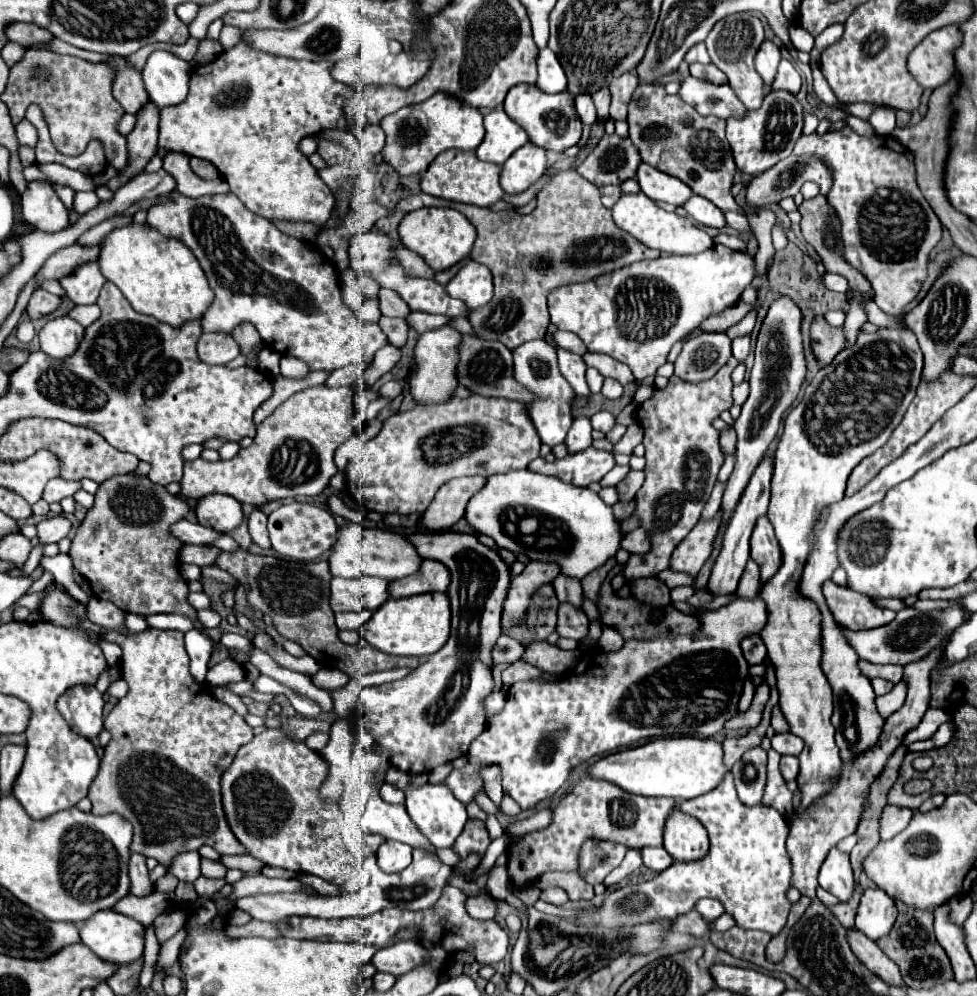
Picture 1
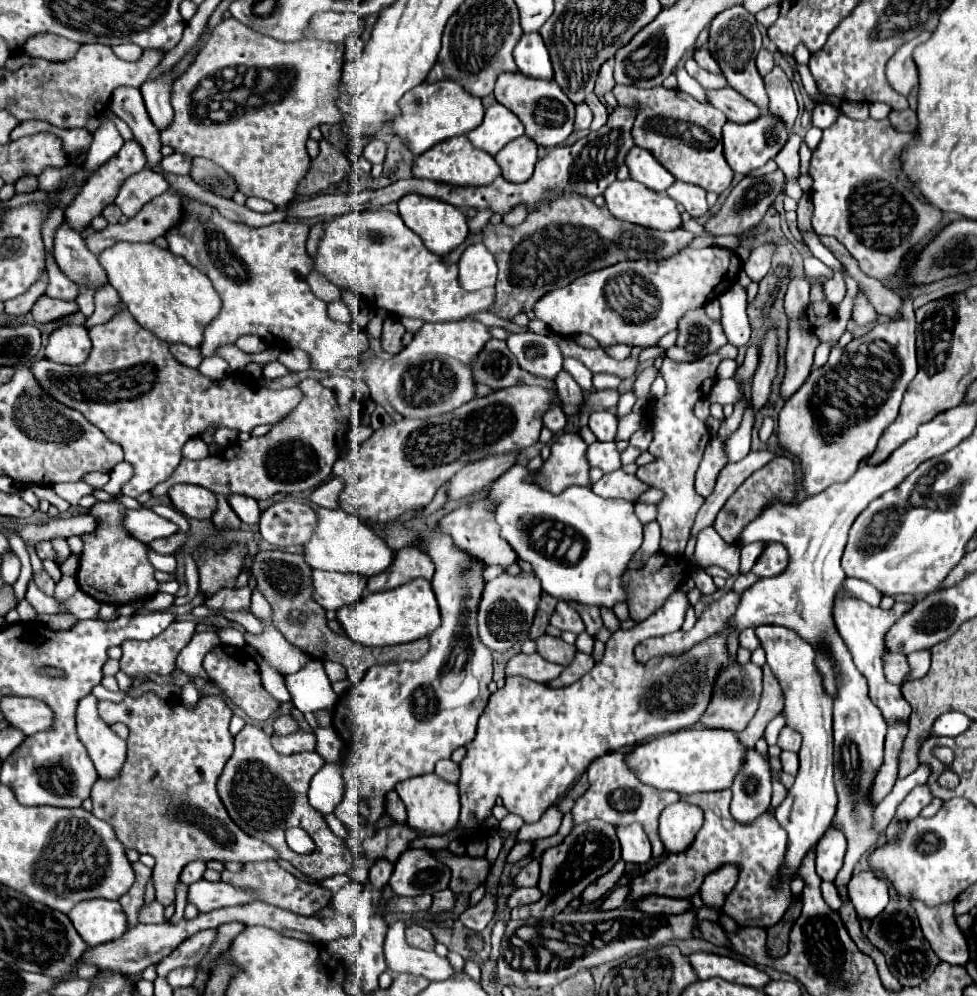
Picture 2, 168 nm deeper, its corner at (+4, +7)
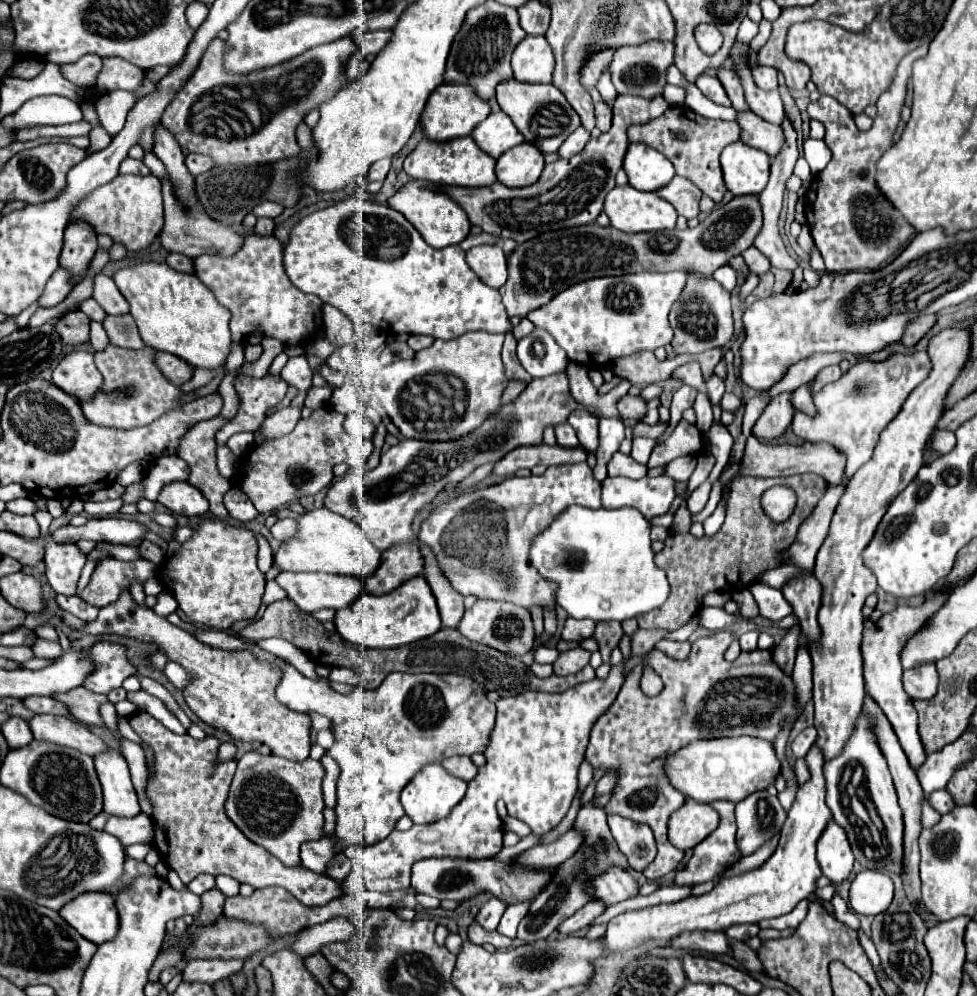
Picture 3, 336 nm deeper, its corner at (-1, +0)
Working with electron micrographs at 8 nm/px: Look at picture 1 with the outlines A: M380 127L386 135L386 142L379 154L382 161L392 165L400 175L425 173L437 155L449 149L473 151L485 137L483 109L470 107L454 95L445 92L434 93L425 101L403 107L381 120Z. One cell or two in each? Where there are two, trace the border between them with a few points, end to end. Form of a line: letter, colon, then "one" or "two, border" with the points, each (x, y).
A: one

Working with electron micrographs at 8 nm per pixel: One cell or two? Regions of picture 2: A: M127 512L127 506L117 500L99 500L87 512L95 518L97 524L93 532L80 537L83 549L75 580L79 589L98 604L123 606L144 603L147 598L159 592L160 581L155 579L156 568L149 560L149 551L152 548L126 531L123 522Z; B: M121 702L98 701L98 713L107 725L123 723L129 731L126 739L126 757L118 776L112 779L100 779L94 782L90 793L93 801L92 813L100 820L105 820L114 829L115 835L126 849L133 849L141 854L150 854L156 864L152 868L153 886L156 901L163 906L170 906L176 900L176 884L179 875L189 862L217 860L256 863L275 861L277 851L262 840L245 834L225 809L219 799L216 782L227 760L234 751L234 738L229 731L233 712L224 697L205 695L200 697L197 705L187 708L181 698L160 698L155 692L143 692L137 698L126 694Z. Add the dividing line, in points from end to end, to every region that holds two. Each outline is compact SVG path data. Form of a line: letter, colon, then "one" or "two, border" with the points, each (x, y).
A: one
B: one

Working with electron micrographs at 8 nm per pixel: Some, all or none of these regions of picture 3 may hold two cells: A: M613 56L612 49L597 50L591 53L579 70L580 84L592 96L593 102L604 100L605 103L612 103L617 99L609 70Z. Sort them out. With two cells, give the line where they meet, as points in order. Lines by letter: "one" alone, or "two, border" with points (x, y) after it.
A: two, border (608, 68), (605, 67), (601, 71), (595, 83), (595, 88), (602, 99)

